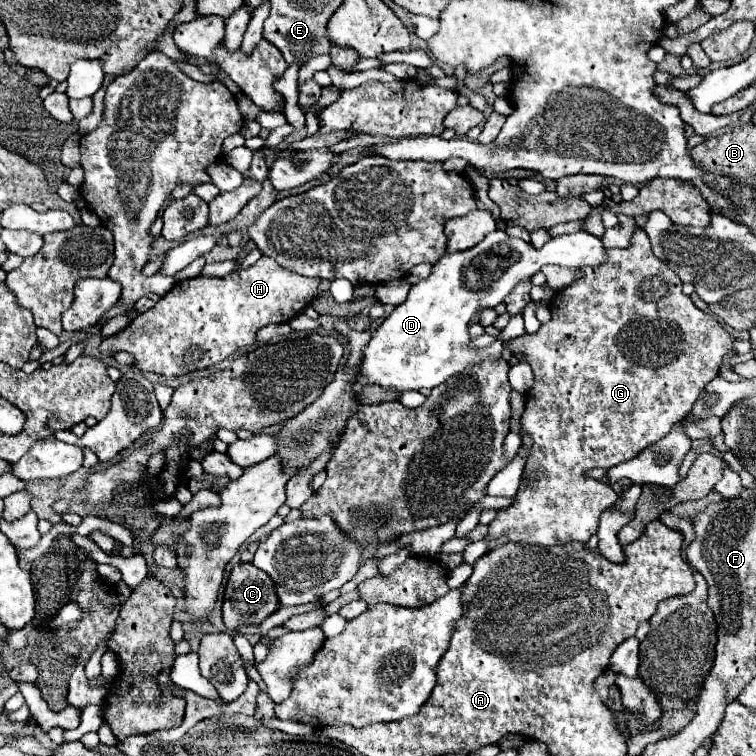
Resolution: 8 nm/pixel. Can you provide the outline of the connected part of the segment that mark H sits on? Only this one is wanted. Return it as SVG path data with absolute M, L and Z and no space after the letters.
M261 257L255 265L229 273L225 277L195 277L185 279L183 283L175 283L175 287L161 297L161 301L149 311L141 313L133 319L123 331L113 337L101 341L101 351L107 355L115 355L117 351L127 351L135 357L135 367L143 371L155 371L165 377L185 375L195 369L219 365L223 359L233 355L237 349L253 345L255 335L261 327L271 323L289 323L295 319L305 307L313 303L313 299L321 293L321 277L305 277L281 267L271 257Z

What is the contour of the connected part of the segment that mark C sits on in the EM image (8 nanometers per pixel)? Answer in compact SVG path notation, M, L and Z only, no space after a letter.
M239 563L233 567L229 583L225 587L225 601L223 601L223 623L229 631L237 631L239 625L257 625L265 621L279 609L279 597L275 591L273 579L257 569L253 563Z

